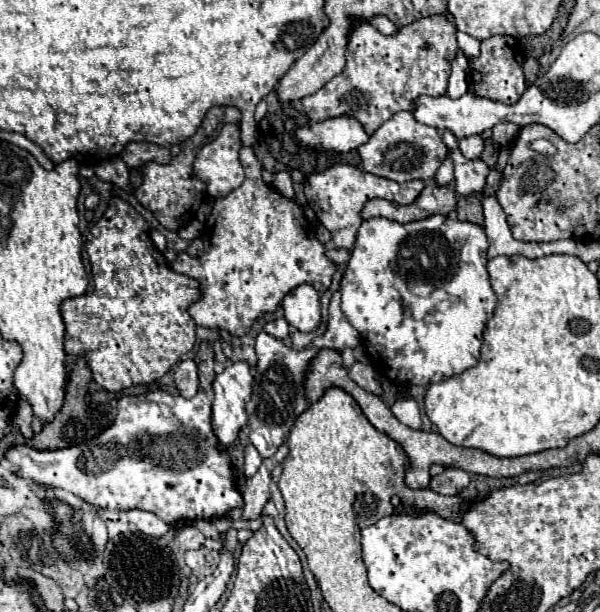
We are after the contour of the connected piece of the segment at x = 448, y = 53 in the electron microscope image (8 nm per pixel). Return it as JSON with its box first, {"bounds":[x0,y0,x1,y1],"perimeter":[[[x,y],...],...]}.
{"bounds":[301,16,457,134],"perimeter":[[[445,16],[421,18],[399,28],[393,36],[383,36],[369,22],[357,22],[349,32],[345,70],[331,78],[315,94],[301,102],[305,114],[313,122],[341,114],[357,114],[367,134],[373,134],[381,122],[387,122],[395,112],[412,111],[413,102],[421,94],[441,96],[447,92],[451,60],[457,54],[455,26]]]}

